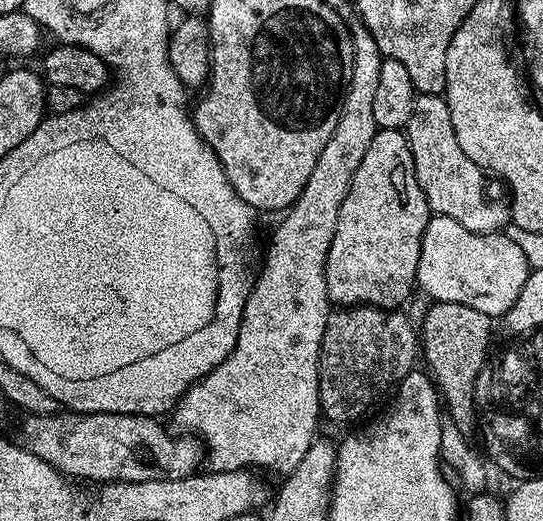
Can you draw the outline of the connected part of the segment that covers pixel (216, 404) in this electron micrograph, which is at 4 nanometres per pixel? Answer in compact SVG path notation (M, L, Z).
M359 23L353 24L350 32L352 34L352 74L350 75L348 90L344 93L342 111L338 115L338 127L334 127L334 135L330 135L330 140L326 143L326 147L322 147L322 155L318 155L318 163L314 167L314 171L310 171L310 179L306 179L306 187L302 191L302 195L298 195L298 199L281 216L284 218L281 219L280 226L273 231L272 238L268 241L268 250L264 253L264 266L261 269L259 266L258 276L255 278L250 295L246 299L246 307L242 311L236 349L230 351L227 359L222 363L218 363L218 367L214 367L214 371L210 371L207 375L201 377L196 384L190 386L176 403L174 416L176 416L177 423L184 428L181 430L185 434L195 435L199 438L203 448L206 450L207 464L209 461L212 464L209 466L217 473L234 471L235 469L250 469L253 471L269 469L272 473L280 473L279 475L290 474L301 462L312 442L318 437L316 424L322 421L320 412L320 348L322 347L322 335L326 331L326 323L330 312L328 288L326 287L326 259L330 251L330 243L334 243L334 231L338 227L338 211L342 211L342 199L346 199L346 195L350 191L350 183L354 179L354 171L358 171L358 167L362 164L362 159L366 156L366 150L370 147L370 139L374 139L376 134L374 95L378 91L378 75L382 72L382 63L384 62L384 58L380 56L378 51L378 43L374 43L374 35L370 35L370 31L366 26Z

